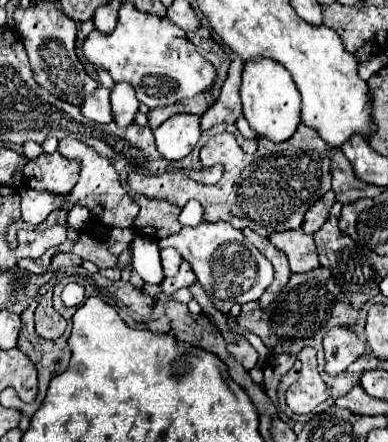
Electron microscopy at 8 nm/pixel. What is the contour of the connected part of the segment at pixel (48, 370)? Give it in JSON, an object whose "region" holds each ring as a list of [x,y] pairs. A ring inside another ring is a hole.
{"region":[[[33,299],[33,303],[21,313],[21,333],[19,333],[19,349],[23,349],[29,359],[33,361],[33,365],[39,371],[39,393],[37,399],[33,403],[23,403],[21,411],[25,415],[33,415],[39,407],[41,401],[45,399],[45,391],[49,381],[67,369],[71,351],[67,347],[67,335],[61,335],[55,341],[47,341],[43,337],[37,337],[35,333],[35,325],[33,325],[33,311],[35,311],[37,299]]]}

